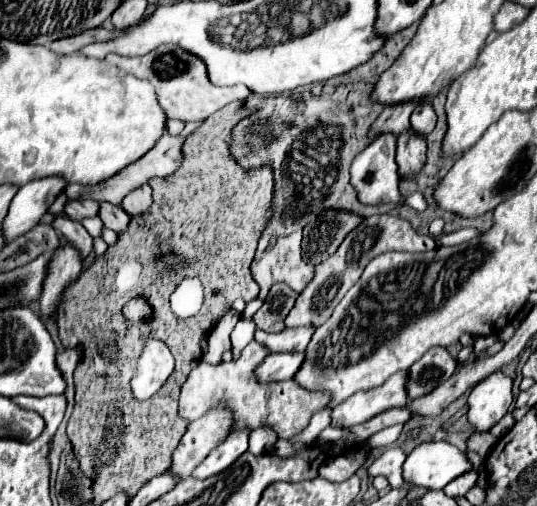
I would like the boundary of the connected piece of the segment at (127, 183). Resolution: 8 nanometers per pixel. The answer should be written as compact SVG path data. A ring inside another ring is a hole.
M163 134L155 148L151 148L151 152L147 152L147 156L141 156L139 160L135 160L135 164L129 164L127 168L119 170L115 176L95 184L95 186L83 186L83 184L69 184L65 188L65 194L69 196L69 200L83 200L83 198L93 198L97 202L111 202L111 204L121 204L121 198L131 192L133 188L139 188L141 184L145 184L149 178L155 178L155 176L169 176L175 172L175 168L179 168L181 160L183 160L183 154L181 154L181 146L183 146L183 140L181 136L171 136L171 134Z

